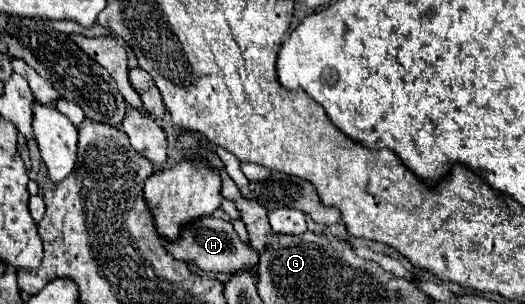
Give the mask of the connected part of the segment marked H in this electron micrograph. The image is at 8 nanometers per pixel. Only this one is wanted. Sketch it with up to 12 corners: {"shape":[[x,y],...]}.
{"shape":[[194,220],[178,244],[176,260],[204,272],[256,276],[258,252],[230,222]]}

